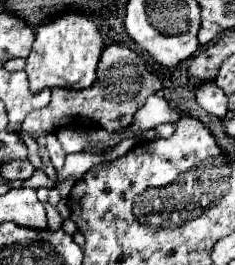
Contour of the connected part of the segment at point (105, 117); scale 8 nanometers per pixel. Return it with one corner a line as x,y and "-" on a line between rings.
110,44
98,64
98,78
86,90
72,90
72,88
52,88
52,100
46,108
34,110
22,122
24,130
38,138
44,132
58,132
60,128
82,128
94,126
114,132
118,128
126,128
132,124
134,114
138,108
144,106
146,98
162,90
162,82
158,76
148,68
146,60
140,54
130,50
128,46

